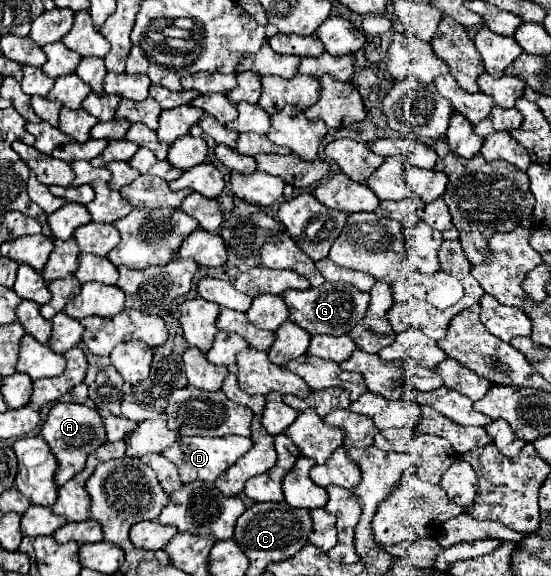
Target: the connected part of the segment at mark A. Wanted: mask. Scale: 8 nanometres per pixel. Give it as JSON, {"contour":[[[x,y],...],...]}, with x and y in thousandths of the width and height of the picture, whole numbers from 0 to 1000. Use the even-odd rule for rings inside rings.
{"contour":[[[102,700],[91,717],[87,727],[76,738],[73,755],[83,762],[83,769],[91,773],[94,786],[102,790],[109,811],[102,821],[102,842],[116,842],[123,839],[134,825],[142,825],[152,814],[156,793],[163,786],[171,786],[181,773],[192,769],[192,752],[189,752],[189,731],[181,724],[181,717],[167,707],[156,703],[142,703],[142,700]]]}

